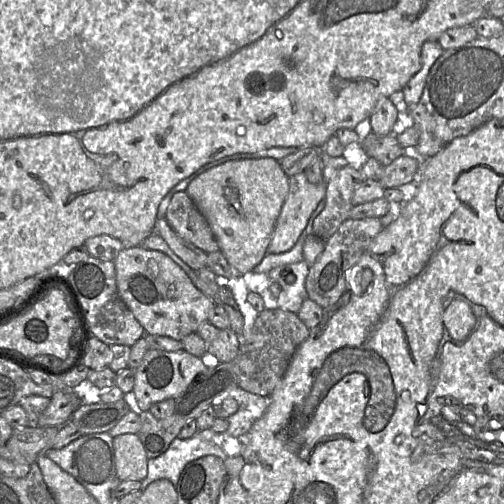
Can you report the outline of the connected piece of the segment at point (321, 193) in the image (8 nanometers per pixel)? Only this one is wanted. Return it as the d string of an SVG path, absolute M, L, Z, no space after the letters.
M305 173L289 177L289 192L278 216L267 253L283 253L295 245L312 213L325 199L326 190L325 182L311 183Z

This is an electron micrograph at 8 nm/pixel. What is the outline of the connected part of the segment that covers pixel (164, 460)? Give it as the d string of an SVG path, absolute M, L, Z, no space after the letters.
M198 435L188 439L175 438L166 452L148 460L147 476L141 481L140 490L143 491L158 479L168 479L176 484L181 470L188 462L207 455L217 456L223 461L227 457L219 446Z

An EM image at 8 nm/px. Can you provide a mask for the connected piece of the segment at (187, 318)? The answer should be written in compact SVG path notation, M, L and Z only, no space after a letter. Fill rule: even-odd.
M141 246L124 247L113 260L119 296L144 328L146 334L181 341L208 322L215 304L192 283L169 256Z

